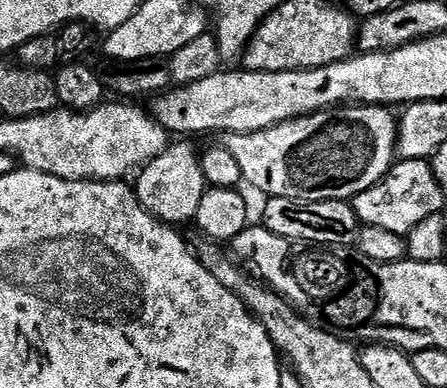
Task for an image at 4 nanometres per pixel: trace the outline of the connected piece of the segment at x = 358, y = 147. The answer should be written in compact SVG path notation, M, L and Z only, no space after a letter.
M351 103L346 107L322 109L304 117L294 117L256 133L228 133L225 144L241 163L243 181L260 189L267 197L288 197L298 201L350 202L361 191L373 187L397 161L399 127L397 117L386 105Z

